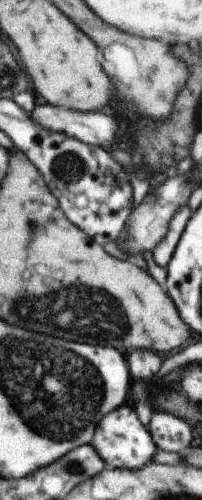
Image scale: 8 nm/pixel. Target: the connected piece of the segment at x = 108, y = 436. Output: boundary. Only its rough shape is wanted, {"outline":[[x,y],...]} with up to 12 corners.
{"outline":[[133,407],[97,423],[91,447],[107,468],[139,469],[157,447]]}

